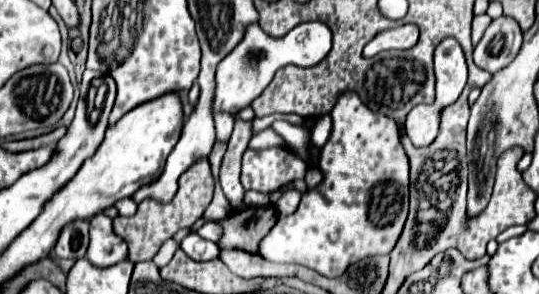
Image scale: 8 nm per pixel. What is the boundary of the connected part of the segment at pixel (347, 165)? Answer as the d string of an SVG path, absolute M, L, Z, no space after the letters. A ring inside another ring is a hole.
M356 92L342 94L330 116L332 136L320 150L318 162L318 168L324 172L324 180L302 196L294 214L274 224L266 238L262 238L262 244L258 244L258 256L270 262L300 264L326 278L338 278L354 262L370 256L390 254L390 250L396 246L408 214L408 156L400 142L398 124L392 118L376 114L364 106Z

